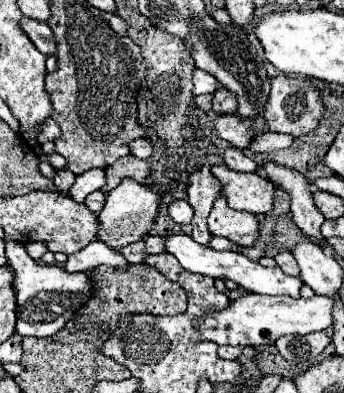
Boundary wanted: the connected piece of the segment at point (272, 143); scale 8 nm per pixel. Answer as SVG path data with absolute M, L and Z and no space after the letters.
M261 133L255 135L255 139L249 143L251 153L271 153L281 147L289 147L293 143L291 135L281 135L281 133Z

